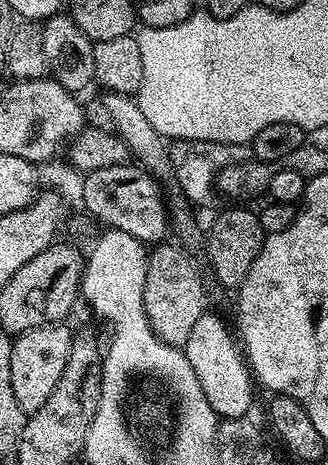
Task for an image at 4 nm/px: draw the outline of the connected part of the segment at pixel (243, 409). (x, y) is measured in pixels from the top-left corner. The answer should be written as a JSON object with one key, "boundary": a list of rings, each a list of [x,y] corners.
{"boundary":[[[206,312],[203,316],[199,316],[191,336],[187,336],[183,349],[187,360],[191,360],[191,366],[195,368],[195,374],[203,384],[207,402],[217,413],[218,419],[246,417],[253,406],[255,379],[230,323],[228,326],[219,315]]]}

